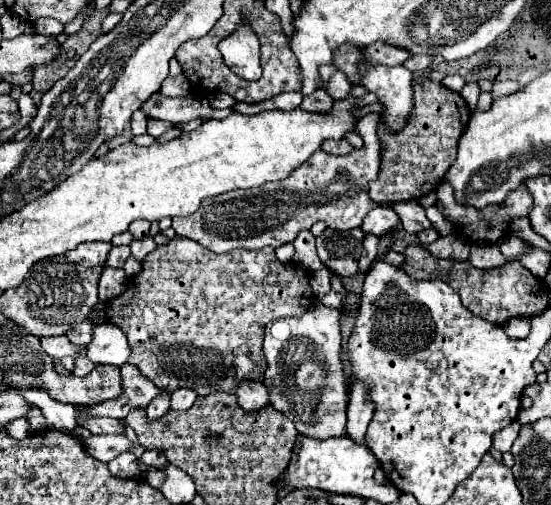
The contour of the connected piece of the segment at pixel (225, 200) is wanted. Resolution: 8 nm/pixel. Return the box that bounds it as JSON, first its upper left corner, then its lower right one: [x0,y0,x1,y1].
[173,111,379,253]

